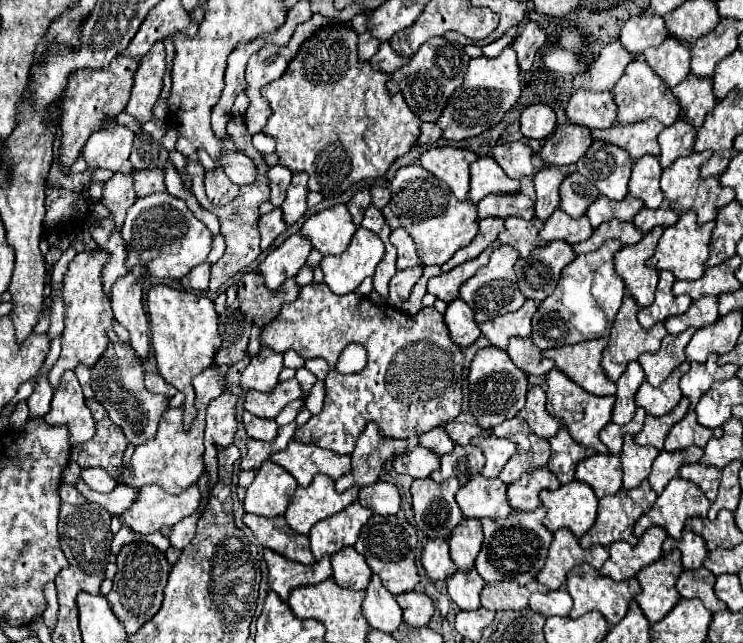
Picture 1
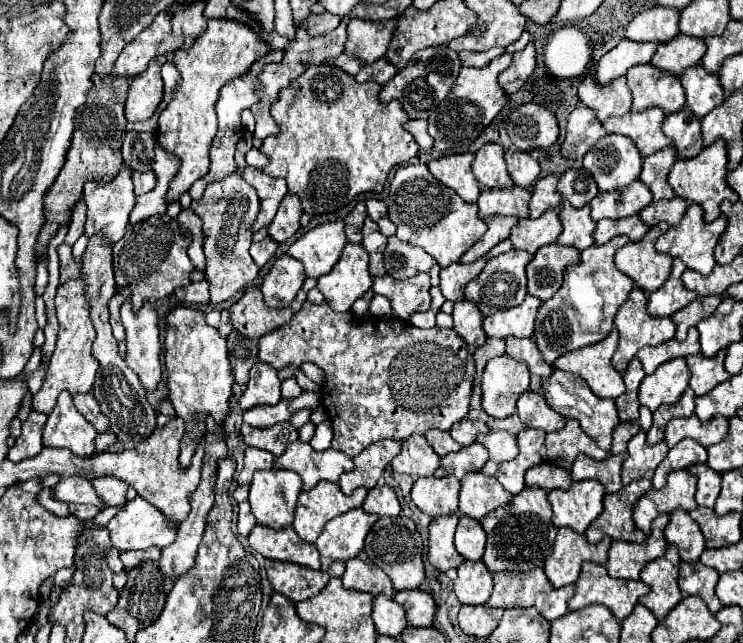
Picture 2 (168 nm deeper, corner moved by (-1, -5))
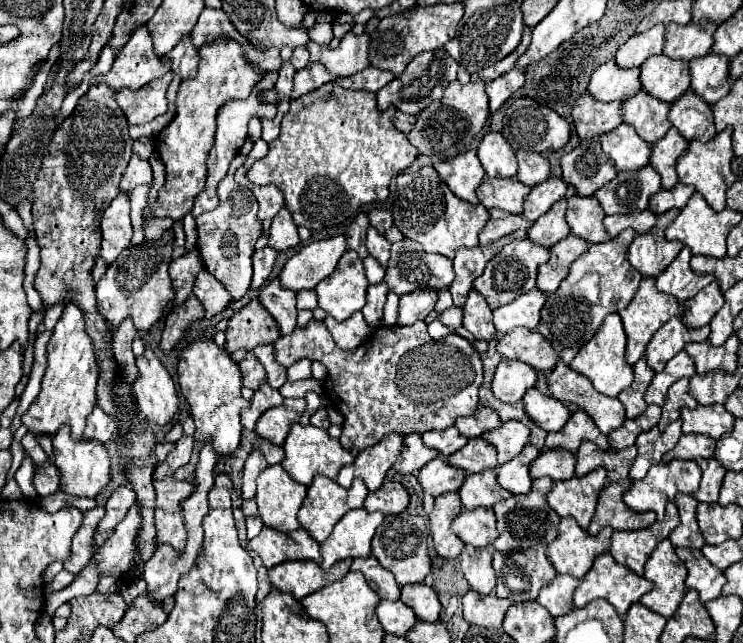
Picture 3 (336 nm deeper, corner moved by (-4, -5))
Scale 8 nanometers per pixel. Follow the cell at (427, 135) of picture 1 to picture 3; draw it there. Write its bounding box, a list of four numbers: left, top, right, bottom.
[393,111,417,135]

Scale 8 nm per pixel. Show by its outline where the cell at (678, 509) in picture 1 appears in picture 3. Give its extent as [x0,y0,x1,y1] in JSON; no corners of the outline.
[623,459,701,521]

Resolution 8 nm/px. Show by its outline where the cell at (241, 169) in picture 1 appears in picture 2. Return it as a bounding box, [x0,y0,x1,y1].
[190,51,284,201]

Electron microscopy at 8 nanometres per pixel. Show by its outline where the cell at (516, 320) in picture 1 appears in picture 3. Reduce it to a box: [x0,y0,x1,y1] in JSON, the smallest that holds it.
[493,289,545,335]

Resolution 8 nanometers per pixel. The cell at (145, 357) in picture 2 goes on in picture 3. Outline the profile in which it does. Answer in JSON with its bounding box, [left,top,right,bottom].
[133,343,179,425]

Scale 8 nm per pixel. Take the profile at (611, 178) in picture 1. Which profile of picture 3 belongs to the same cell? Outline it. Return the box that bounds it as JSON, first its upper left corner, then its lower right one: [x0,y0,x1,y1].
[601,123,651,171]

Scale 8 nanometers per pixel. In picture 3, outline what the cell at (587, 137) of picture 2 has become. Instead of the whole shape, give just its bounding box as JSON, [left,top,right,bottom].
[573,91,621,139]

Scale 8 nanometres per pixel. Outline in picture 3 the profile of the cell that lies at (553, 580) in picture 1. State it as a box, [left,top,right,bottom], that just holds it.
[547,517,611,579]

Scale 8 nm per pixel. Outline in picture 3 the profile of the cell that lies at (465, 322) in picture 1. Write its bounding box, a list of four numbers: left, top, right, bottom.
[463,291,497,341]

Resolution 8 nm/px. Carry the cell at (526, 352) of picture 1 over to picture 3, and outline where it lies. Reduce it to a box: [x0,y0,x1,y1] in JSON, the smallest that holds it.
[497,329,557,373]

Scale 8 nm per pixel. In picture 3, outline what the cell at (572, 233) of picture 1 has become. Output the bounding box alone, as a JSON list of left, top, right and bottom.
[565,197,609,243]

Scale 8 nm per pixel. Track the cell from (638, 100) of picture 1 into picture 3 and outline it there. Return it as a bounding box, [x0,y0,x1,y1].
[639,55,691,103]

